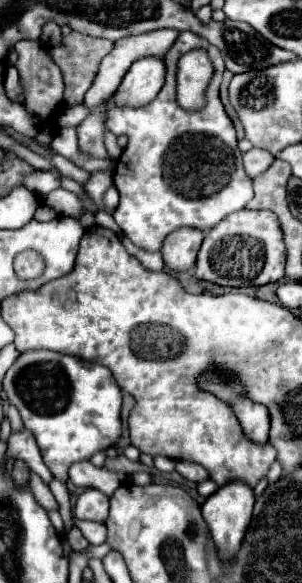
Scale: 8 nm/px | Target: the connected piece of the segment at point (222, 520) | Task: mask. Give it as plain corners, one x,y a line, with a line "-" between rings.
238,480
222,486
218,492
214,492
202,504
202,518
208,524
210,536
218,548
218,558
222,558
222,562
236,560
236,554
238,554
240,544
244,540
244,534
252,522
252,510
254,510
254,492
250,490
250,486
246,486

